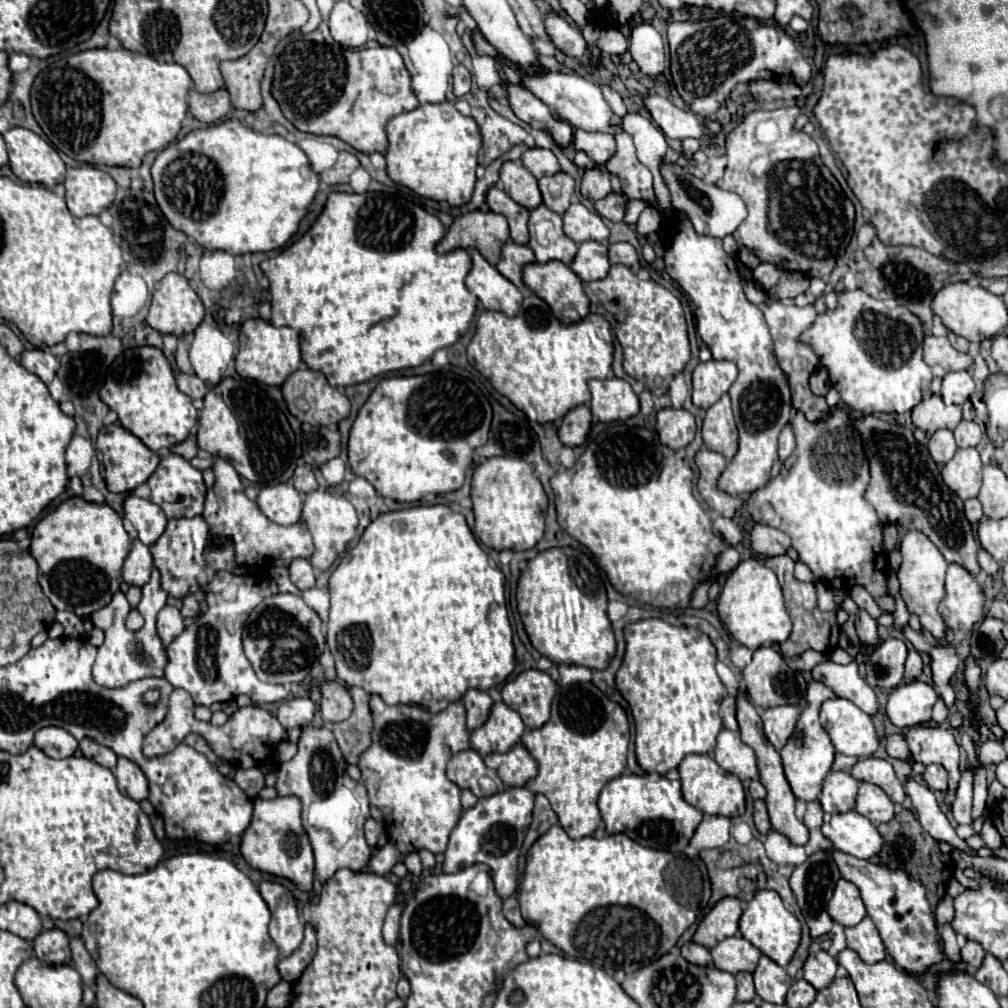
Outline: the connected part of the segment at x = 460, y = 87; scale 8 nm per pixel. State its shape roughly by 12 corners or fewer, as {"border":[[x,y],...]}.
{"border":[[465,66],[453,70],[453,92],[465,96],[471,90],[471,74]]}

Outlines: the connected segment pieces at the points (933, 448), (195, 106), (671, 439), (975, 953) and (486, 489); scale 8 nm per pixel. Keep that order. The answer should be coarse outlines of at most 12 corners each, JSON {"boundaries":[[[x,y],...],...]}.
{"boundaries":[[[937,430],[927,444],[931,458],[945,464],[957,452],[951,430]],[[225,88],[213,94],[189,92],[189,112],[205,124],[227,116]],[[683,408],[657,412],[655,430],[679,450],[695,438],[695,418]],[[971,940],[961,948],[963,962],[979,968],[983,952],[981,944]],[[521,458],[473,472],[475,534],[495,550],[543,538],[547,496]]]}

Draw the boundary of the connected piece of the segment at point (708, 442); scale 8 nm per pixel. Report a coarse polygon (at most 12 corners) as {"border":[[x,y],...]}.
{"border":[[725,394],[703,420],[703,440],[731,460],[737,426]]}

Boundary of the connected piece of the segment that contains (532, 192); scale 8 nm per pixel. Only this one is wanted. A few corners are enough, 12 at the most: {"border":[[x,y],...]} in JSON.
{"border":[[509,160],[501,166],[505,192],[527,210],[541,204],[535,176]]}

